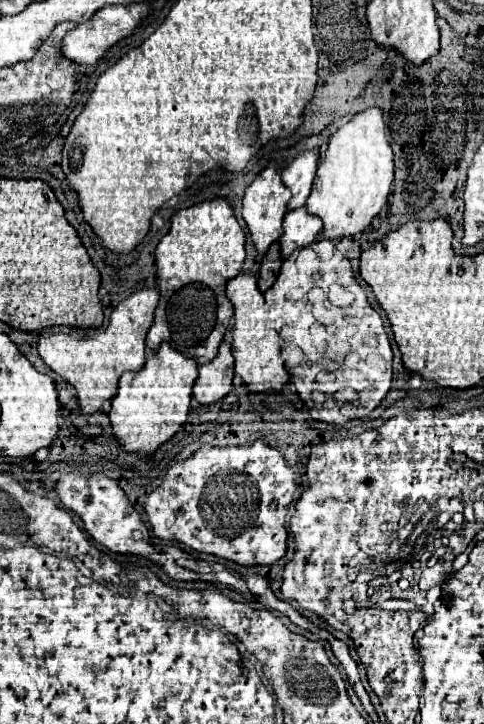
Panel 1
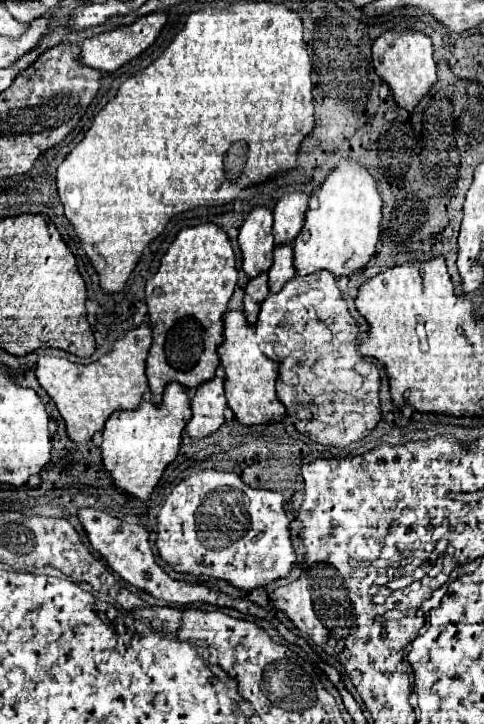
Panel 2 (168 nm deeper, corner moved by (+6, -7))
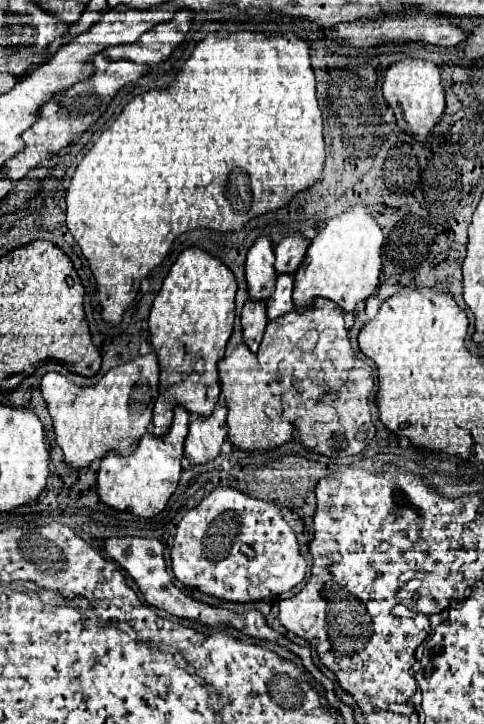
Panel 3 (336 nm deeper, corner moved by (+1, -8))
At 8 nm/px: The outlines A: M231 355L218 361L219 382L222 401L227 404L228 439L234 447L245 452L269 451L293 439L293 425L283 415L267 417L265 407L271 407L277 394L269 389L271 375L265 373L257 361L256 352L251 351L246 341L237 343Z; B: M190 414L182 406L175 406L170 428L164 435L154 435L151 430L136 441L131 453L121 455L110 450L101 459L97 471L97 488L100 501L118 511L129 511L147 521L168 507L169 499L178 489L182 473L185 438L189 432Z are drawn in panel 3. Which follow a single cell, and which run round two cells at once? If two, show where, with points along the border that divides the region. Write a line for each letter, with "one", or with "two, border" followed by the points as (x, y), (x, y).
A: one
B: one

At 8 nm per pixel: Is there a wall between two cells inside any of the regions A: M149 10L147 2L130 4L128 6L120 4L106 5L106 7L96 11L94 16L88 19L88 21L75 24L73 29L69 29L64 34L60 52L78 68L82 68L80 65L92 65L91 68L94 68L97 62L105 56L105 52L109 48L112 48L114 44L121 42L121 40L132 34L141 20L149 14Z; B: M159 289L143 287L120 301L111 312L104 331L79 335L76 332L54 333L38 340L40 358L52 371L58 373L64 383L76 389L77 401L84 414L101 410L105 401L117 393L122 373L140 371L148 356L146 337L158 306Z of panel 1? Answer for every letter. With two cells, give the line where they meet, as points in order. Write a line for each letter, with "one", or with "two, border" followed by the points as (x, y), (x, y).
A: one
B: one

